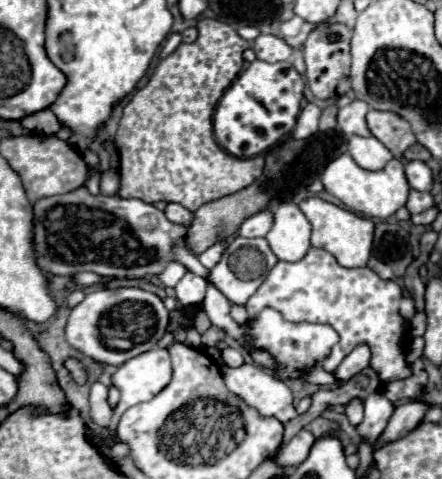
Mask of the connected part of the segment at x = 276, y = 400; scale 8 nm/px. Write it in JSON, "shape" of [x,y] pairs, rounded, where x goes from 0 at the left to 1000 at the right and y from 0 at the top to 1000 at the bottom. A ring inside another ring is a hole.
{"shape":[[[552,756],[538,768],[502,764],[502,789],[520,818],[543,827],[588,864],[629,873],[633,881],[652,881],[674,868],[661,848],[656,810],[611,772]]]}

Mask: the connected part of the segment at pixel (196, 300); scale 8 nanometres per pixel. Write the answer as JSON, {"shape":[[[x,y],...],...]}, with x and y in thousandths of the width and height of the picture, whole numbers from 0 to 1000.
{"shape":[[[425,568],[403,593],[398,593],[398,622],[403,630],[425,643],[425,639],[452,639],[462,630],[471,589],[457,576],[443,576]]]}

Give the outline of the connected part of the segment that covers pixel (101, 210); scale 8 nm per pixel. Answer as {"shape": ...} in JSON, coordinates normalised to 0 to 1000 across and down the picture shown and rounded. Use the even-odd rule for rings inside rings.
{"shape":[[[186,388],[154,405],[95,413],[77,426],[77,509],[86,551],[100,568],[127,576],[163,576],[176,568],[217,568],[249,580],[321,580],[362,572],[380,547],[389,547],[389,518],[421,509],[425,472],[380,463],[371,443],[353,438],[344,426],[326,426],[308,413],[276,418],[267,409],[208,409]]]}

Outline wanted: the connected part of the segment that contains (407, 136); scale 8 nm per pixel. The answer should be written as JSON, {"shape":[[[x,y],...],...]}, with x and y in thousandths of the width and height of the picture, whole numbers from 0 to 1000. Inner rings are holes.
{"shape":[[[837,230],[828,238],[828,255],[837,280],[869,296],[869,305],[878,305],[896,330],[905,330],[932,301],[941,301],[941,284],[928,267],[928,255],[919,255],[891,234]]]}

